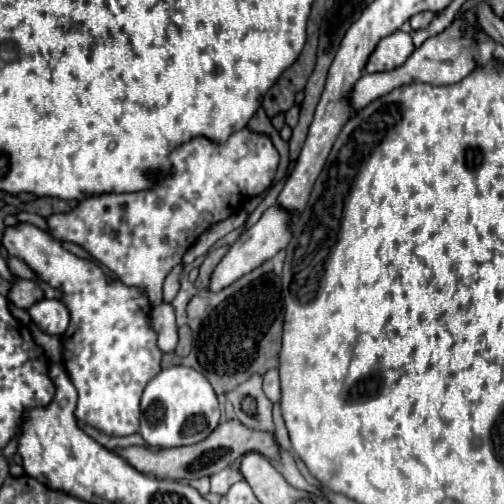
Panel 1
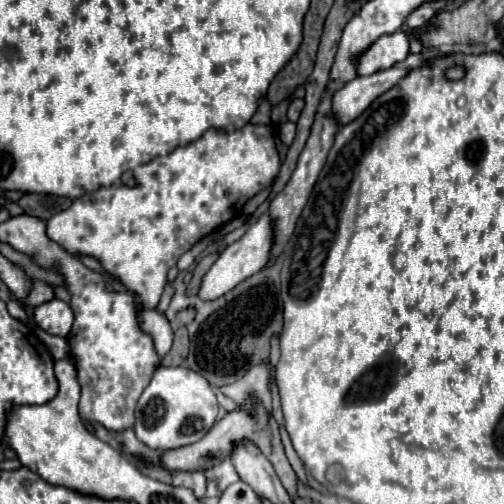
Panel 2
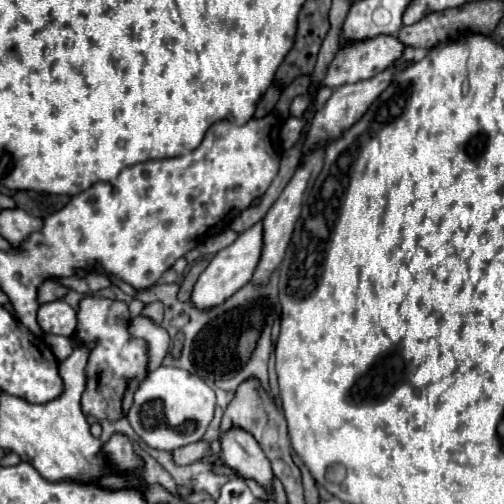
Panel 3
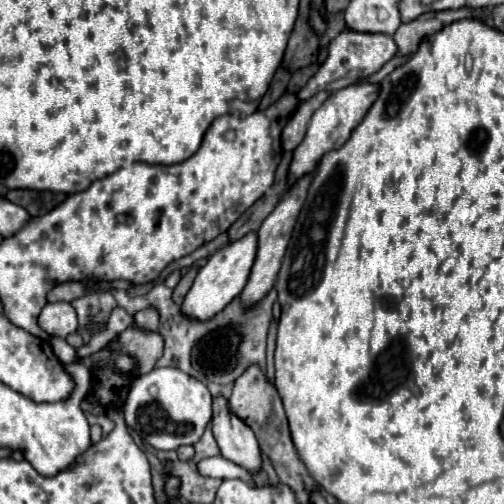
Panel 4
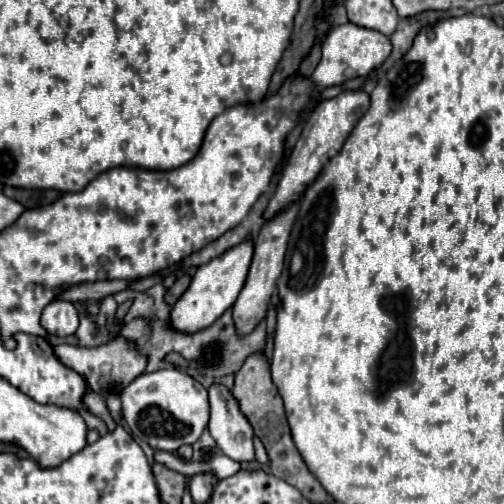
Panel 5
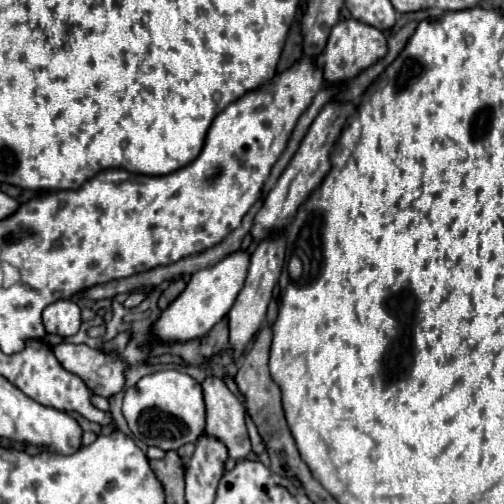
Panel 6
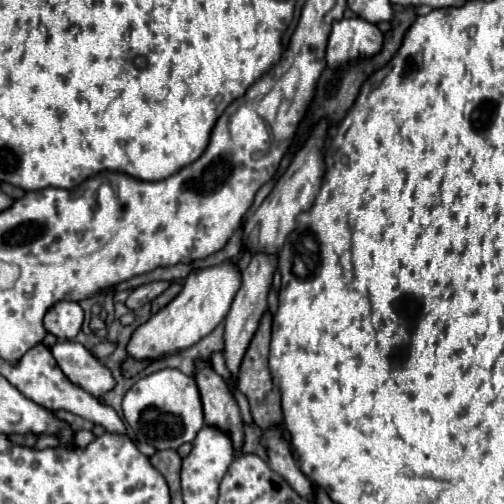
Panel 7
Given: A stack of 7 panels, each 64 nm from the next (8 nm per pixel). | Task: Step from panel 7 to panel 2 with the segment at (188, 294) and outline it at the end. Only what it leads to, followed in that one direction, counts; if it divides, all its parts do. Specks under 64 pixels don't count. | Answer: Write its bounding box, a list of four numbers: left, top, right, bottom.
[198,212,274,300]

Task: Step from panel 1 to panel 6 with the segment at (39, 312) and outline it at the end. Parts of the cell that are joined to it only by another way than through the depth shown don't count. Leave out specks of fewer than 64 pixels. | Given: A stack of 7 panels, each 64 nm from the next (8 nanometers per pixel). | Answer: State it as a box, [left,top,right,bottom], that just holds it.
[42,300,82,338]

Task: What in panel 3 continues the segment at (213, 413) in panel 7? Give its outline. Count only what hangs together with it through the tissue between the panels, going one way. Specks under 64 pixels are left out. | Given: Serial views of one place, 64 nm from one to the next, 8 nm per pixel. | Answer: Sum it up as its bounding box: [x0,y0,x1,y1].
[222,430,274,490]

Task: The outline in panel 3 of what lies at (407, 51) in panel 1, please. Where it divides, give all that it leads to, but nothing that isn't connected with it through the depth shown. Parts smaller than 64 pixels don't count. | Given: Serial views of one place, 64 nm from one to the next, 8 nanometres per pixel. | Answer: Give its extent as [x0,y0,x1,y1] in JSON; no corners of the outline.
[324,36,406,88]

